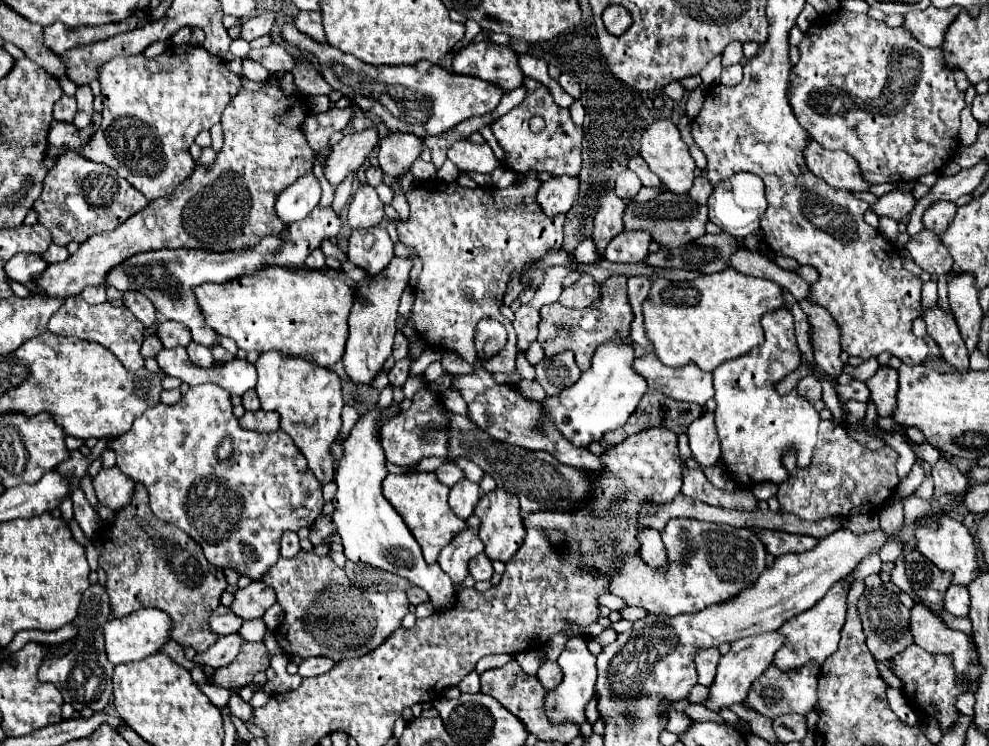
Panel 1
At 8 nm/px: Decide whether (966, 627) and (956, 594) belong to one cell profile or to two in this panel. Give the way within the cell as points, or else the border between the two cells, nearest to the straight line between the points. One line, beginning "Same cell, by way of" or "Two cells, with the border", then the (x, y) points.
Two cells, with the border (943, 608), (945, 608), (949, 613), (957, 617), (968, 616)

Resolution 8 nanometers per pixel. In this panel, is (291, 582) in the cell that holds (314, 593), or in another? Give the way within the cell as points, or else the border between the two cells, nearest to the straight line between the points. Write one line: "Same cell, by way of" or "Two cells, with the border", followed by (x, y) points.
Same cell, by way of (302, 588)

